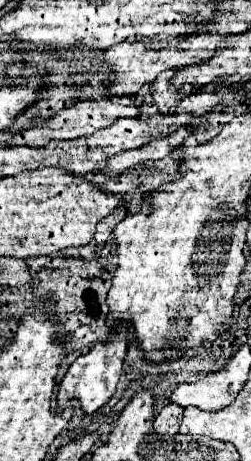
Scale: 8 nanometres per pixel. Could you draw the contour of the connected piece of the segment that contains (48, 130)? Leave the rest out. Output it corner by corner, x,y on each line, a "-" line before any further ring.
102,99
102,101
82,101
82,103
76,103
68,109
62,109
60,113
56,113
48,123
42,125
42,131
38,129
30,129
30,131
22,131
20,135
16,135
16,145
30,145
30,147
44,147
48,141
52,139
76,139
76,137
82,137
82,135
90,135
102,127
108,127
114,119
118,117
140,117
142,111
136,107
136,105
120,105
120,103
114,103
110,99

